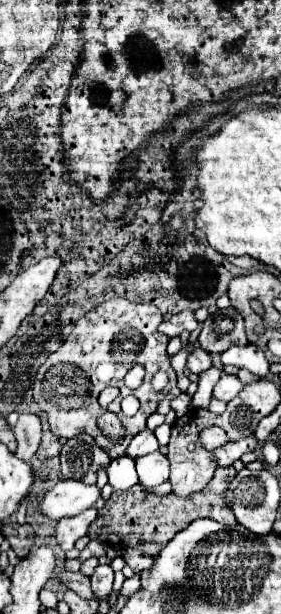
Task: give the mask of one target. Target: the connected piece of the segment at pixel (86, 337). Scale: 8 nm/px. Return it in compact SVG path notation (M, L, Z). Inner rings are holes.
M109 299L101 305L97 305L95 309L91 309L89 313L85 313L77 321L75 329L65 339L65 343L61 343L61 347L55 353L51 353L47 357L47 361L39 367L39 373L35 379L33 397L35 397L35 403L47 413L53 435L71 439L71 437L87 433L95 439L97 445L101 445L101 449L105 449L109 453L111 459L127 455L127 447L129 447L131 439L139 431L145 429L147 417L151 413L155 413L159 403L165 399L163 391L155 391L151 387L153 375L157 371L165 371L169 375L169 383L165 389L169 389L169 391L171 391L171 387L177 385L175 369L171 367L171 357L167 353L169 337L157 331L161 321L163 321L163 317L155 305L131 303L125 299ZM137 363L145 365L145 369L147 369L145 383L141 385L141 389L129 389L129 387L125 387L123 377ZM109 385L117 385L121 389L119 399L113 403L113 411L117 415L121 413L119 401L123 397L135 395L141 401L141 409L135 417L121 417L127 427L127 437L121 441L121 445L111 445L111 441L105 435L101 435L101 431L97 429L97 423L95 423L95 419L99 415L103 415L103 407L97 403L97 397Z

